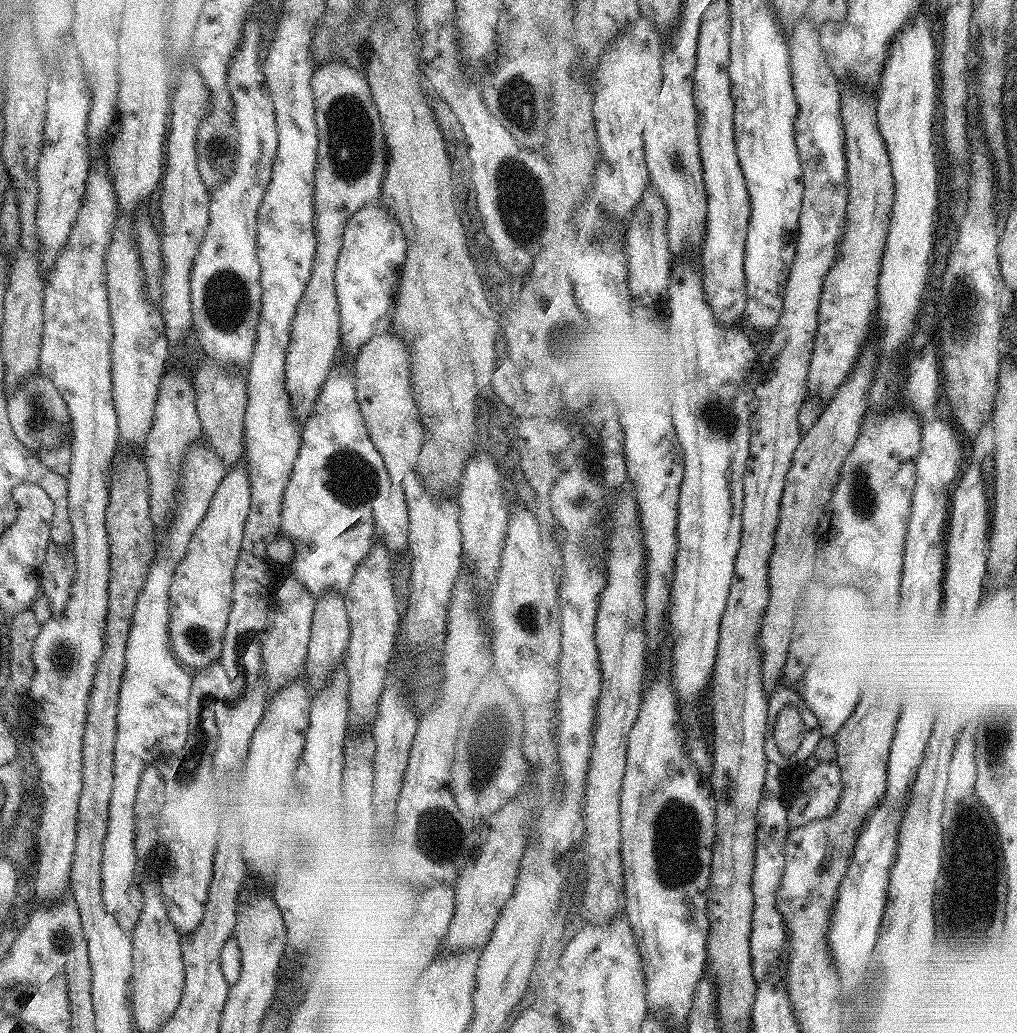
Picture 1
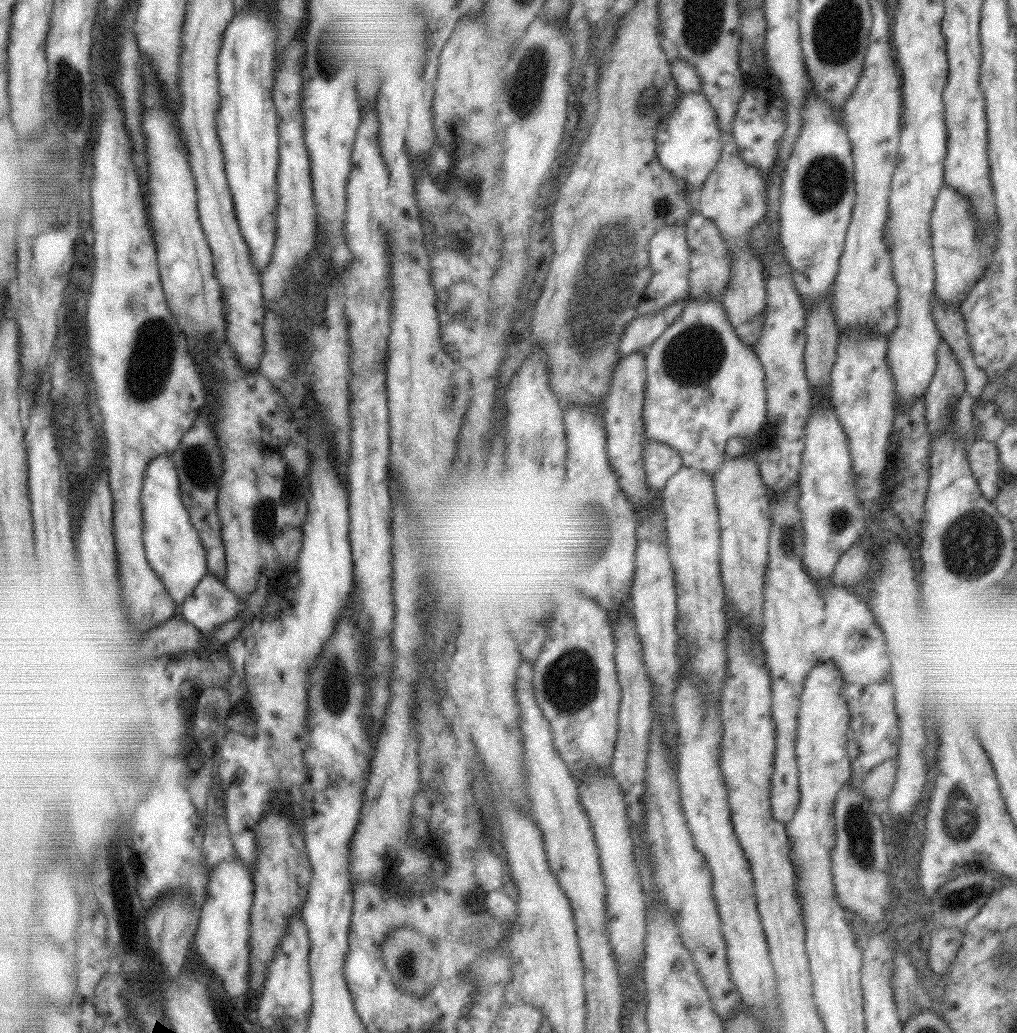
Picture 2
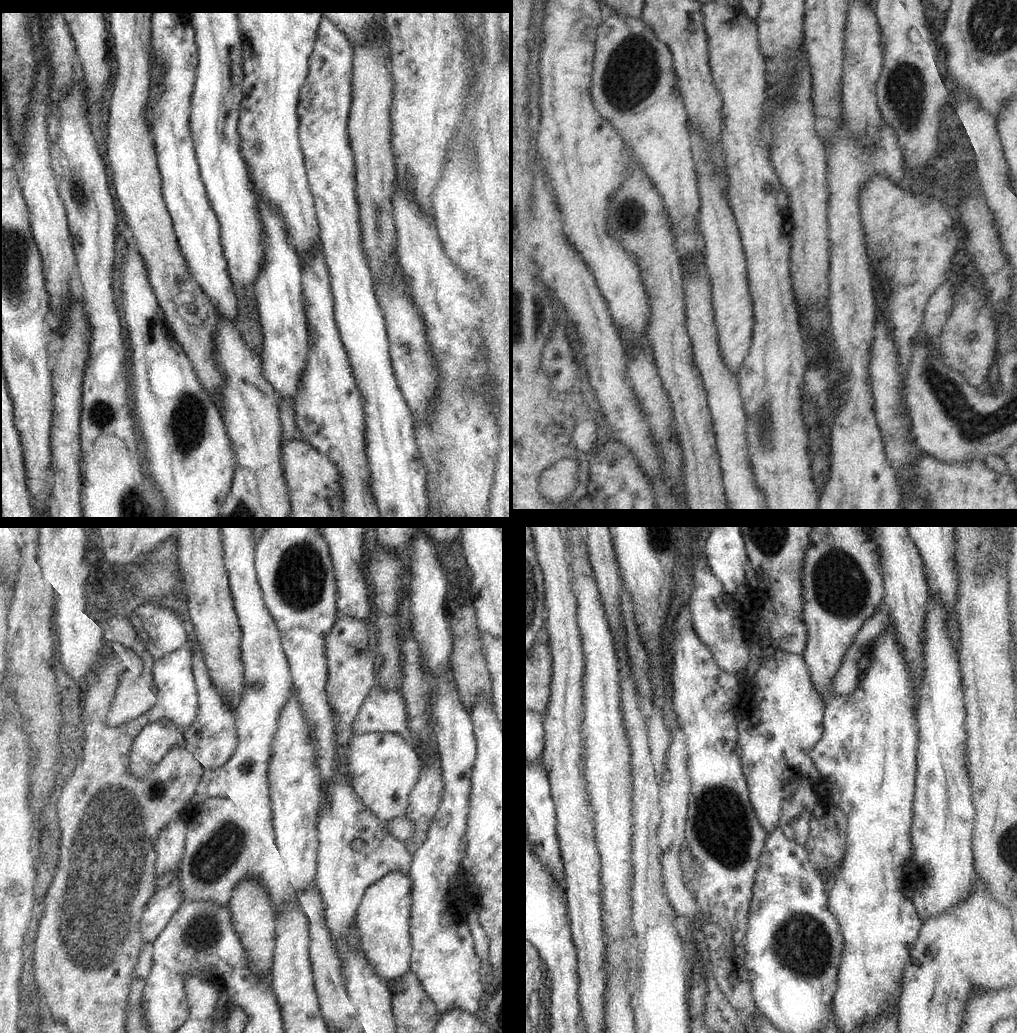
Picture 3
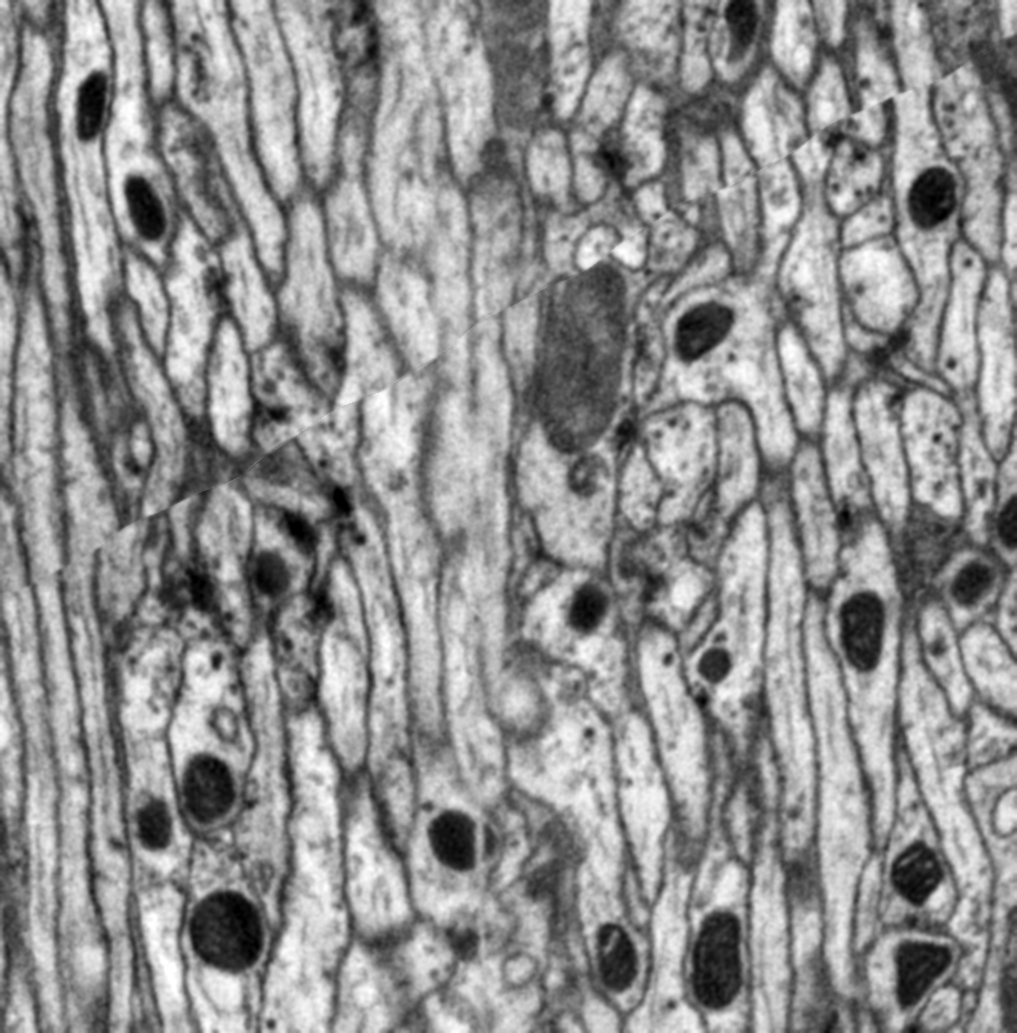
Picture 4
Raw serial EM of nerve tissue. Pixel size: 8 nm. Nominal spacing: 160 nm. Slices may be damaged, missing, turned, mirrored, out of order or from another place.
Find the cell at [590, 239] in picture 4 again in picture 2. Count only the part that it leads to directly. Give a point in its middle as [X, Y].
[690, 144]

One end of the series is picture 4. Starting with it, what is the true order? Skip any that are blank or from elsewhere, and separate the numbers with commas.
4, 3, 2, 1

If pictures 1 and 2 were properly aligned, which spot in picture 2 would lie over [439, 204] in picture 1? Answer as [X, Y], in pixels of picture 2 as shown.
[614, 77]

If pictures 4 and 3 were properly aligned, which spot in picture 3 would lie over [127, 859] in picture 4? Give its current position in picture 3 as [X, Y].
[697, 874]

